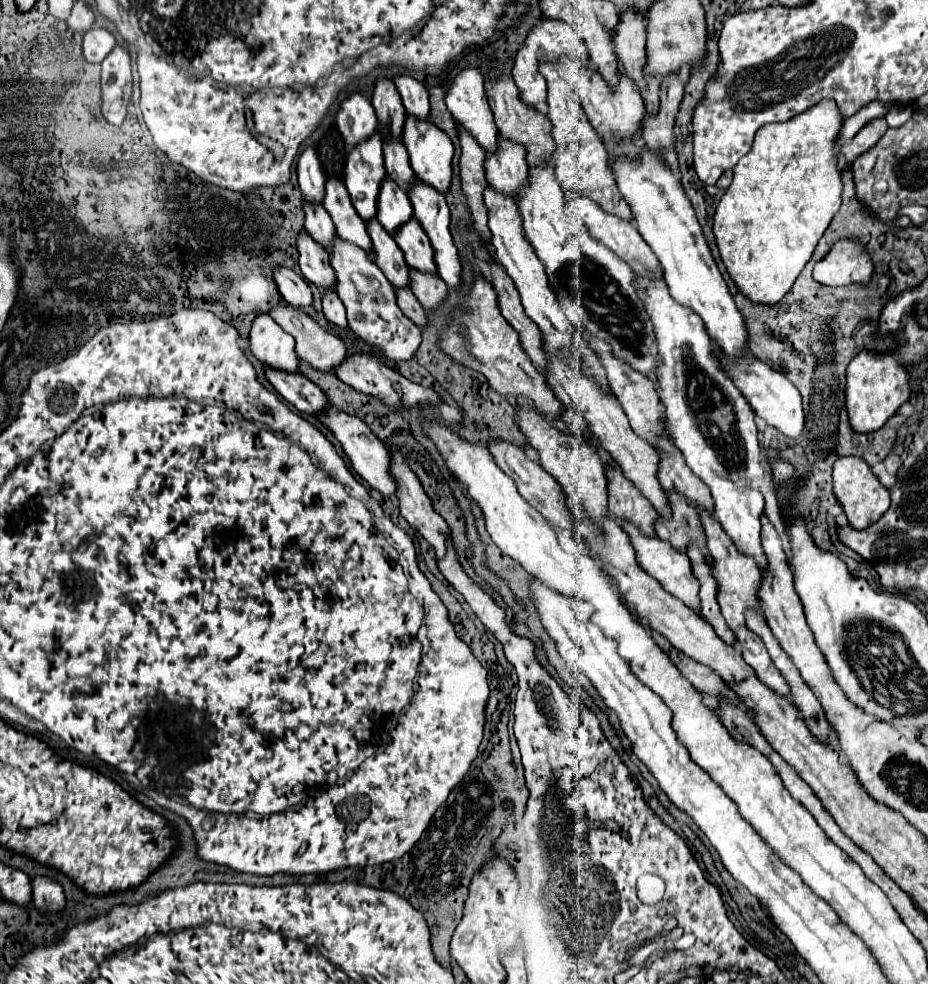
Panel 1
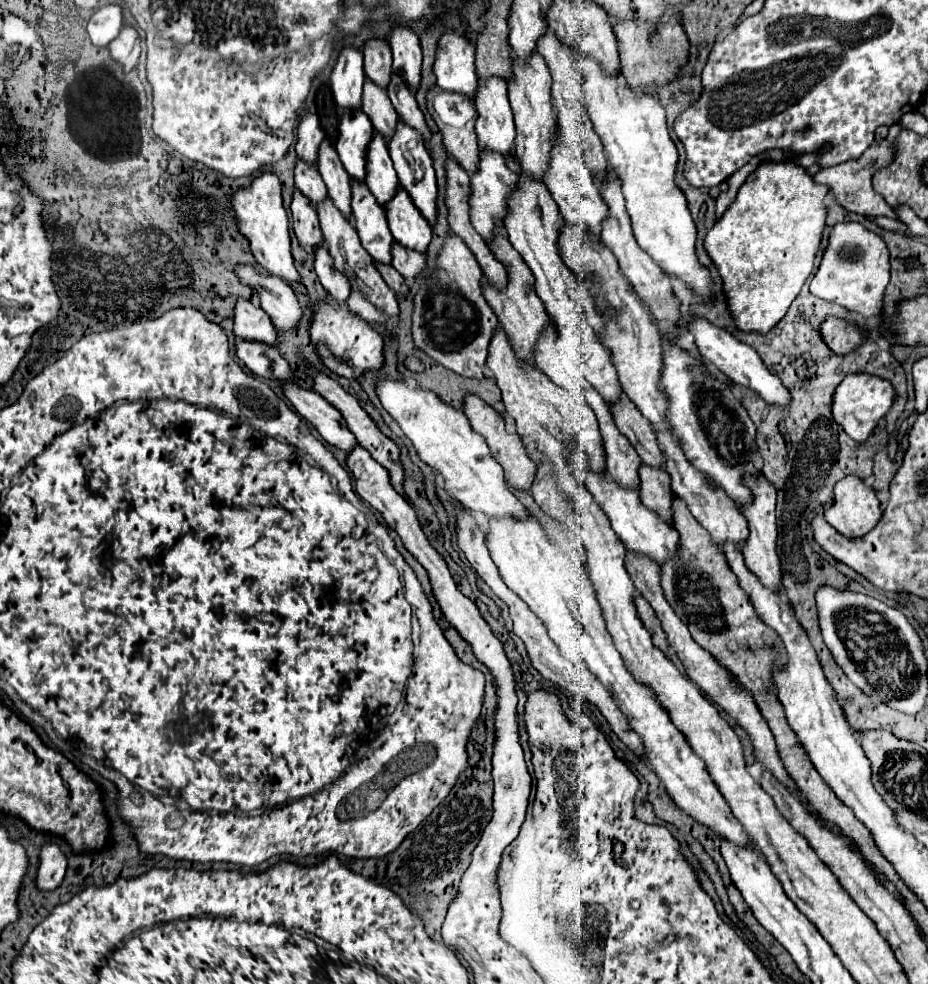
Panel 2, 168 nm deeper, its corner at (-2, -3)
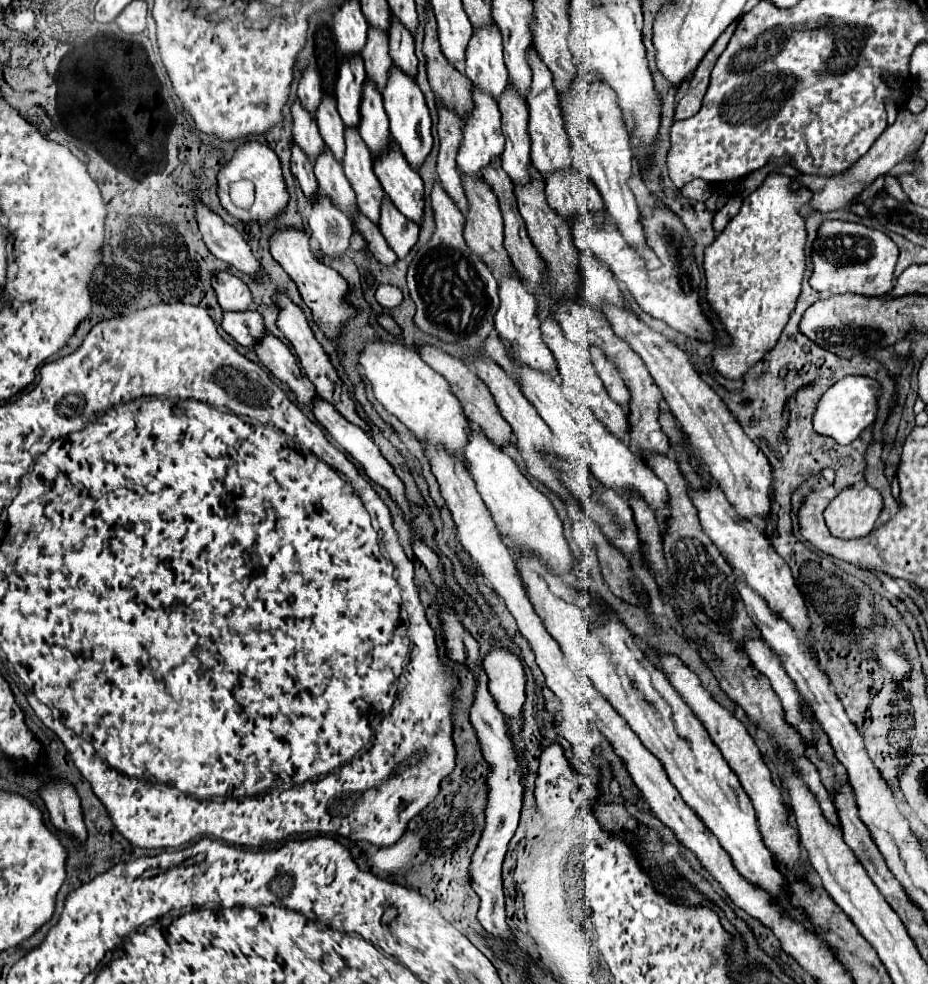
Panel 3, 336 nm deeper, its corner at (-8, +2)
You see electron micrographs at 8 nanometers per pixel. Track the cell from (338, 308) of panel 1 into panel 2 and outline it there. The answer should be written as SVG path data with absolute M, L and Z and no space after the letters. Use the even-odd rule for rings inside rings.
M321 246L315 250L315 272L327 290L327 296L331 302L345 302L349 298L349 280L345 274L337 272L333 268L333 260L327 254L327 248Z

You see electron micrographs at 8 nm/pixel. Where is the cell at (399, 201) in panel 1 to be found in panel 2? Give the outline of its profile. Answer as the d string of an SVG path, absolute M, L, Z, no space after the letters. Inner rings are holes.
M375 132L373 142L367 150L367 188L375 194L379 206L387 206L391 196L399 190L399 178L395 176L393 162L387 152L387 144L379 132Z

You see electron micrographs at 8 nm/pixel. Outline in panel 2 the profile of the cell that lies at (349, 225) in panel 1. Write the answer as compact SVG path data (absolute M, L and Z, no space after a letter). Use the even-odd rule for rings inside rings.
M327 140L319 148L317 170L323 176L323 182L327 186L327 192L333 204L339 208L339 212L343 212L345 220L351 220L353 218L351 216L351 180L343 170L339 154Z

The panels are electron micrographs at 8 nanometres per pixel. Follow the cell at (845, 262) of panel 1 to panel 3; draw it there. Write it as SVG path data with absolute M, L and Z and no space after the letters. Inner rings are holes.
M827 219L817 231L811 247L813 273L809 285L821 295L859 293L865 297L883 297L893 287L893 269L899 257L897 245L881 231L861 223Z

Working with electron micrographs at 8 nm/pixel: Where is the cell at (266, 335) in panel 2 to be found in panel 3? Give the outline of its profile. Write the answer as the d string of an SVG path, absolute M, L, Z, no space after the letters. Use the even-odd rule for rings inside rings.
M217 271L217 275L213 275L211 279L211 285L215 289L217 303L221 305L221 309L247 311L253 307L249 287L239 277L231 275L229 271Z

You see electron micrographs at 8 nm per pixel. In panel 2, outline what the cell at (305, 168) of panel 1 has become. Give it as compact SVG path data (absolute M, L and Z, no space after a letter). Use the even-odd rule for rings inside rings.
M307 114L299 126L297 126L297 134L299 134L299 140L295 144L295 150L299 154L299 158L311 166L317 166L317 152L319 152L319 146L321 142L325 140L325 134L323 130L319 128L319 120L315 114Z

